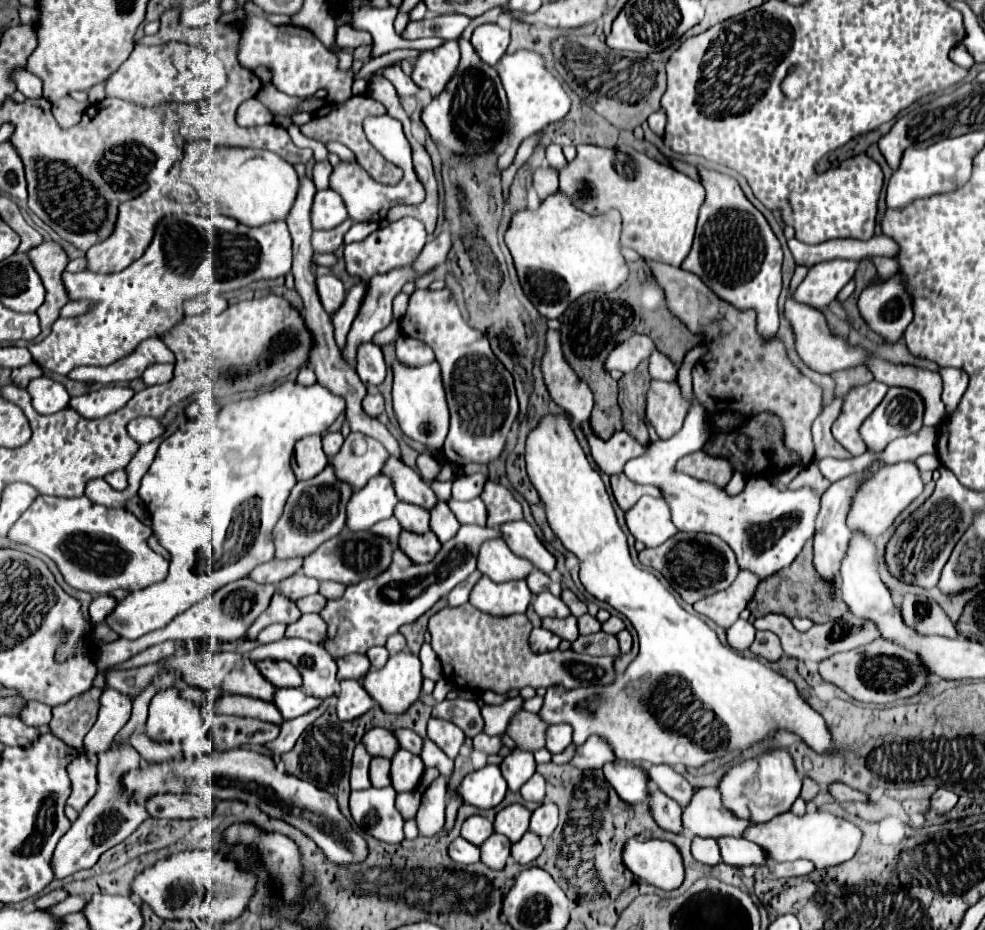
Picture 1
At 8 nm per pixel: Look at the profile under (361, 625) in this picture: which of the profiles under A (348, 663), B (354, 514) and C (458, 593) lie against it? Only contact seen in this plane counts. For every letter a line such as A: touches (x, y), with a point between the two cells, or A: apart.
A: touches (352, 653)
B: apart
C: touches (461, 582)

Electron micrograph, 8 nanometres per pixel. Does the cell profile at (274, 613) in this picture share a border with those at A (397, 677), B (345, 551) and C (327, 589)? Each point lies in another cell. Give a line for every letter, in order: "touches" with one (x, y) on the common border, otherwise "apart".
A: apart
B: apart
C: apart

